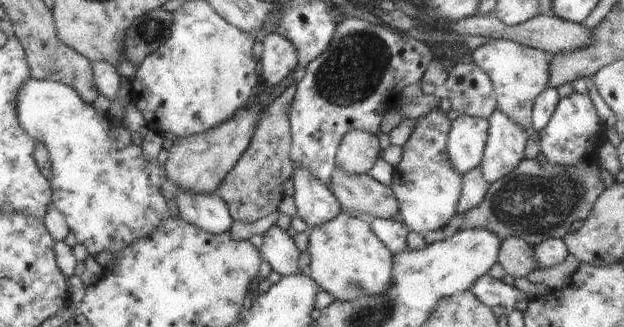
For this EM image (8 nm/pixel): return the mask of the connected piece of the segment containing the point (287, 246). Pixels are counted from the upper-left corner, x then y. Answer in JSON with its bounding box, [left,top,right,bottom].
[259,225,303,276]

